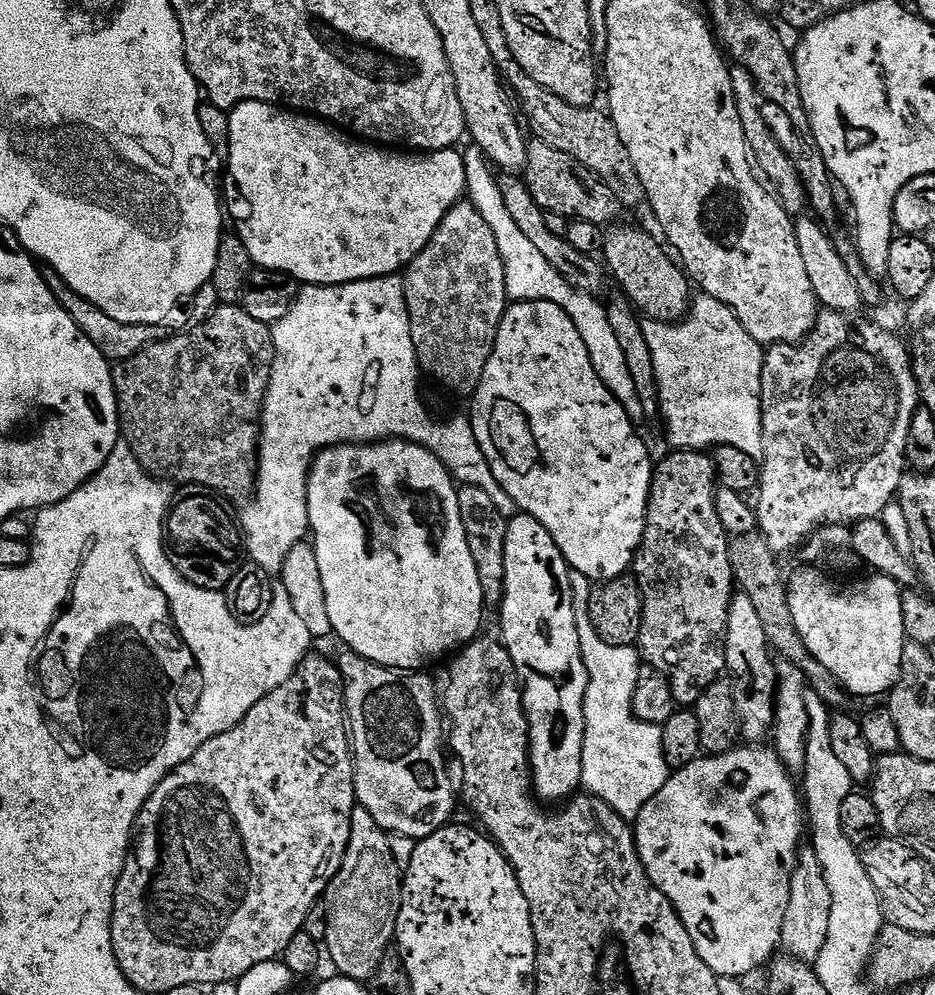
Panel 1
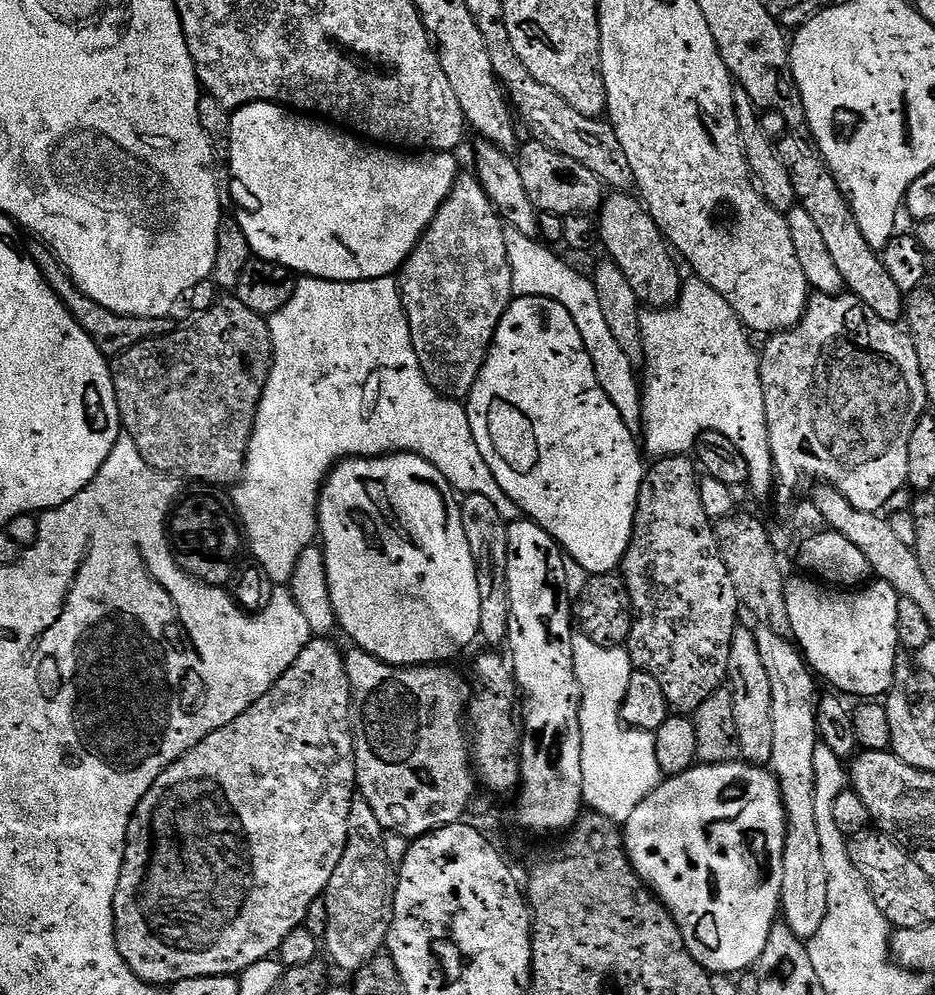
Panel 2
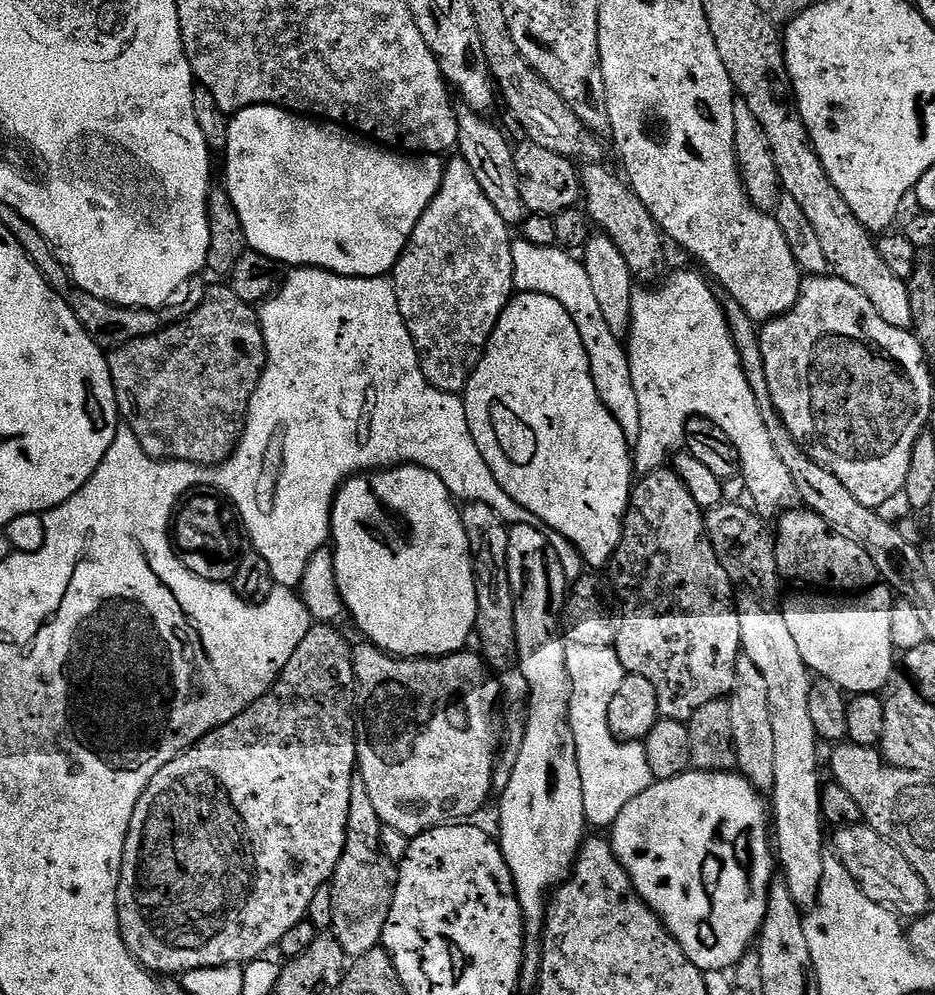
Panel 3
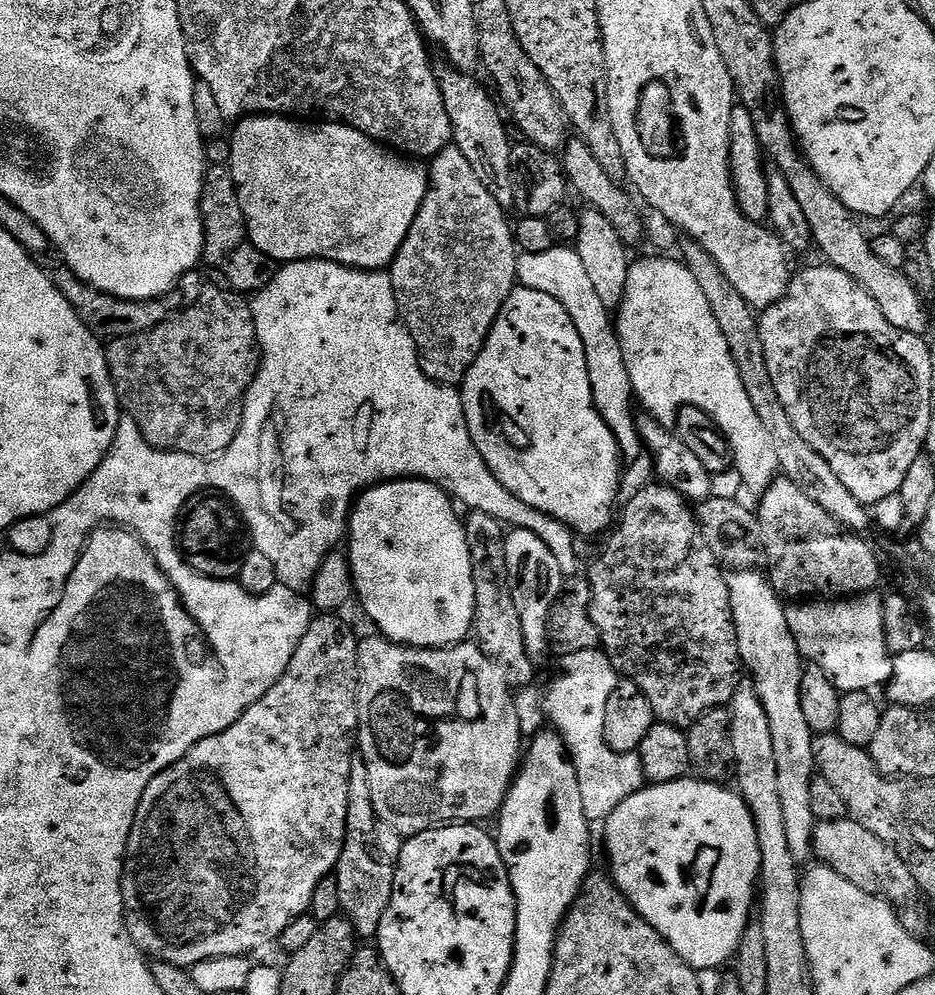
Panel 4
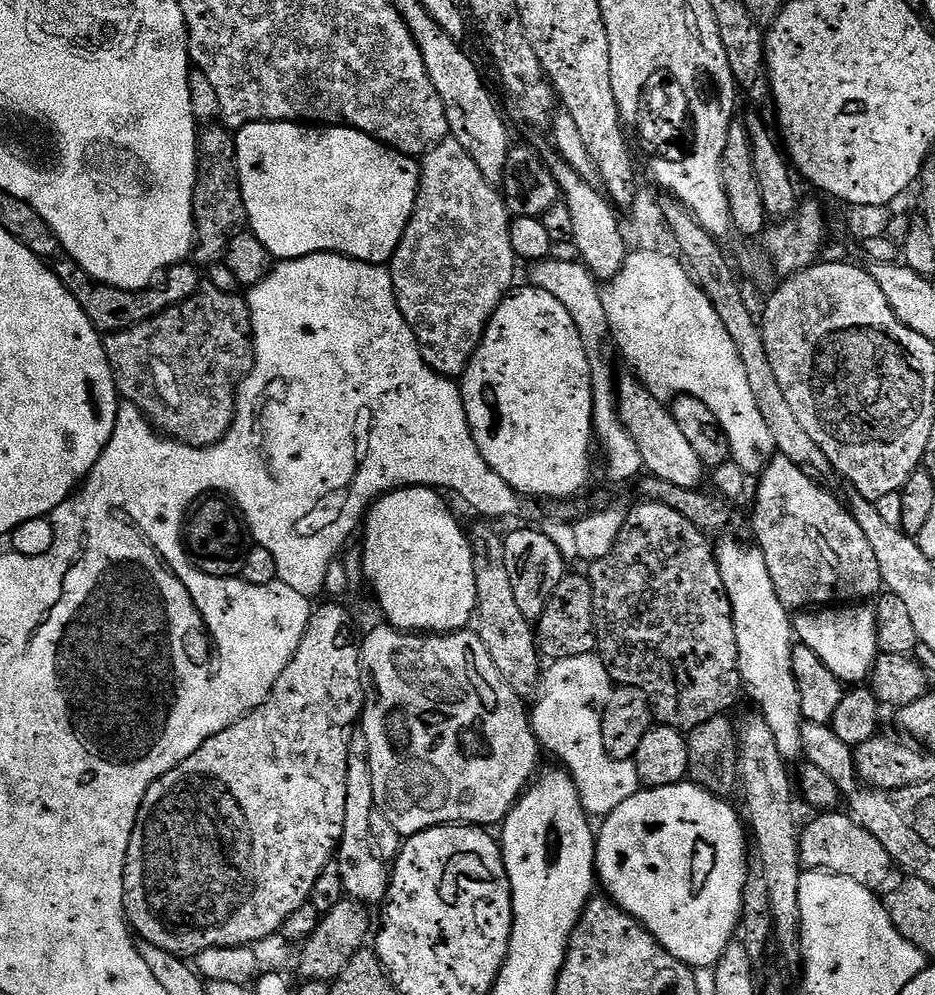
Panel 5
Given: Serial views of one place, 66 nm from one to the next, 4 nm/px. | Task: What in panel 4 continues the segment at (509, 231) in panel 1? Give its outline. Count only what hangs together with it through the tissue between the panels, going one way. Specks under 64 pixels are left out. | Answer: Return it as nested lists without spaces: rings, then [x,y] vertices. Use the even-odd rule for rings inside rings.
[[[554,246],[542,254],[523,253],[516,261],[516,279],[521,288],[542,290],[542,294],[558,298],[558,302],[562,302],[562,306],[570,314],[578,330],[578,338],[582,338],[582,350],[586,350],[586,370],[590,378],[592,407],[598,410],[602,422],[610,426],[618,442],[621,457],[628,462],[636,460],[642,455],[642,441],[637,413],[632,413],[634,397],[630,370],[626,370],[626,358],[622,354],[622,346],[610,310],[602,306],[598,299],[575,247]]]

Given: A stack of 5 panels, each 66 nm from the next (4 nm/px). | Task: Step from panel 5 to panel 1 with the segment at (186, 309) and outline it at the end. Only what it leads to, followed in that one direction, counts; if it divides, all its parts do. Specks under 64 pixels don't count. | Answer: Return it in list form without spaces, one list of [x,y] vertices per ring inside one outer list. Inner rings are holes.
[[[226,304],[217,307],[217,312],[209,320],[193,326],[189,332],[181,336],[169,335],[156,344],[148,344],[146,350],[134,354],[134,358],[119,361],[112,369],[112,381],[116,391],[116,405],[120,411],[120,431],[122,439],[134,450],[134,458],[144,468],[149,476],[155,476],[161,482],[173,480],[176,486],[197,484],[212,488],[222,494],[230,502],[247,501],[256,490],[256,469],[258,467],[258,449],[260,447],[260,414],[264,410],[264,399],[270,386],[270,374],[274,366],[276,351],[272,341],[272,330],[269,325],[258,322],[258,318],[250,318],[243,306]]]

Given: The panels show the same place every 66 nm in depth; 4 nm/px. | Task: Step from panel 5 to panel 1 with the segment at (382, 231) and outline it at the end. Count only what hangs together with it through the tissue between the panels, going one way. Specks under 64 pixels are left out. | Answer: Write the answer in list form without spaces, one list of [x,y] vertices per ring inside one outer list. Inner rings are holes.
[[[257,100],[242,102],[228,112],[228,118],[230,154],[226,167],[232,175],[233,182],[240,187],[241,198],[248,203],[248,208],[252,211],[248,216],[248,228],[239,229],[238,235],[246,242],[246,250],[250,250],[250,258],[257,269],[284,272],[287,276],[299,280],[304,286],[349,284],[359,280],[373,280],[379,276],[397,275],[401,270],[407,269],[409,262],[428,245],[430,238],[434,238],[434,230],[438,230],[442,218],[446,218],[446,214],[455,204],[461,203],[466,192],[466,166],[463,155],[451,148],[443,148],[441,152],[401,154],[384,146],[349,138],[343,131],[311,114],[301,114],[295,110],[278,110],[275,104],[263,104]]]

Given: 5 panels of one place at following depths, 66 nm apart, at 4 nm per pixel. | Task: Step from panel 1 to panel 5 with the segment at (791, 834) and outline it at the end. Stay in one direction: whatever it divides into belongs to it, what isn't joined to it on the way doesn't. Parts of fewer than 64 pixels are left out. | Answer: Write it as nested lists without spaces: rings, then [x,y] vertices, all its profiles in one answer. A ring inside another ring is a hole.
[[[681,782],[635,792],[598,828],[596,875],[602,888],[604,884],[603,891],[667,952],[693,970],[715,968],[718,958],[733,943],[736,925],[740,923],[750,844],[741,813],[737,809],[736,813],[728,803],[694,783]]]

